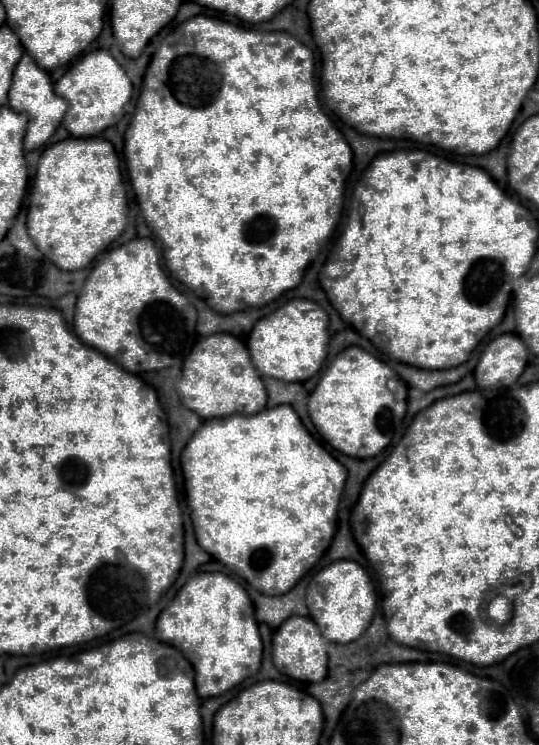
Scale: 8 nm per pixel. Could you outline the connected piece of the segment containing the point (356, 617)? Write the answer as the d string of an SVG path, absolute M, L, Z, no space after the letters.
M337 560L331 566L323 568L311 580L307 592L309 616L319 626L321 634L337 644L353 642L367 630L375 614L376 601L376 591L369 574L353 560Z

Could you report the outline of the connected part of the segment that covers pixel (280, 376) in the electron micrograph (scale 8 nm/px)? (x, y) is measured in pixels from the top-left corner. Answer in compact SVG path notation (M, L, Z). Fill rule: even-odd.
M305 298L287 302L273 314L261 318L251 330L247 346L251 352L253 366L257 368L259 374L283 382L309 380L319 368L322 368L323 360L327 356L327 344L329 344L327 326L329 326L329 316L317 302Z

